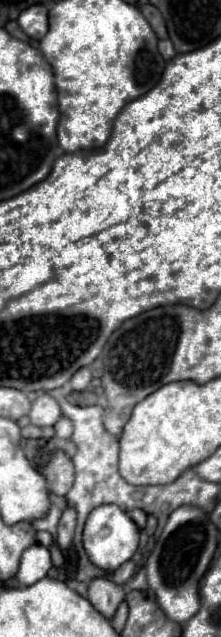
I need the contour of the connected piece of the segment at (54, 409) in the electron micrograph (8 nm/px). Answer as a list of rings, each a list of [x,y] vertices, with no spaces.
[[[48,393],[40,395],[40,397],[32,403],[32,409],[30,409],[30,421],[32,421],[32,425],[50,427],[50,425],[54,425],[60,417],[62,417],[60,405],[58,405],[56,399],[52,399]]]

